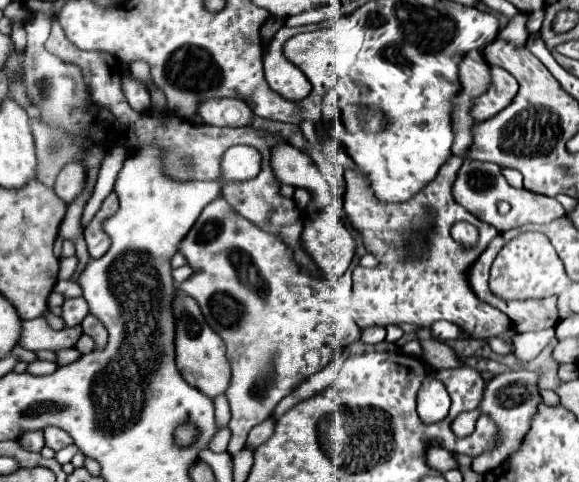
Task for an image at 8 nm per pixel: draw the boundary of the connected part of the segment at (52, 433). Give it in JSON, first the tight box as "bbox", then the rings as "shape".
{"bbox":[44,426,72,450],"shape":[[[48,426],[44,428],[44,438],[46,438],[46,446],[50,446],[52,450],[62,450],[66,448],[68,444],[72,444],[72,438],[68,432],[60,430],[60,428],[54,428],[54,426]]]}

